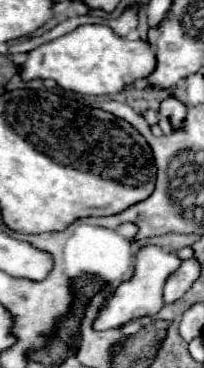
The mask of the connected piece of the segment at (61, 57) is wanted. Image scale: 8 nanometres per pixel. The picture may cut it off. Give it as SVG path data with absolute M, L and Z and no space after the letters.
M81 25L73 33L67 33L65 37L59 37L57 41L49 41L45 45L39 45L37 49L33 49L27 55L27 59L19 65L19 77L23 81L53 79L59 87L81 93L81 95L117 95L129 83L153 73L153 69L155 69L155 51L151 49L151 45L147 41L143 41L143 39L131 41L131 39L119 37L107 25Z

